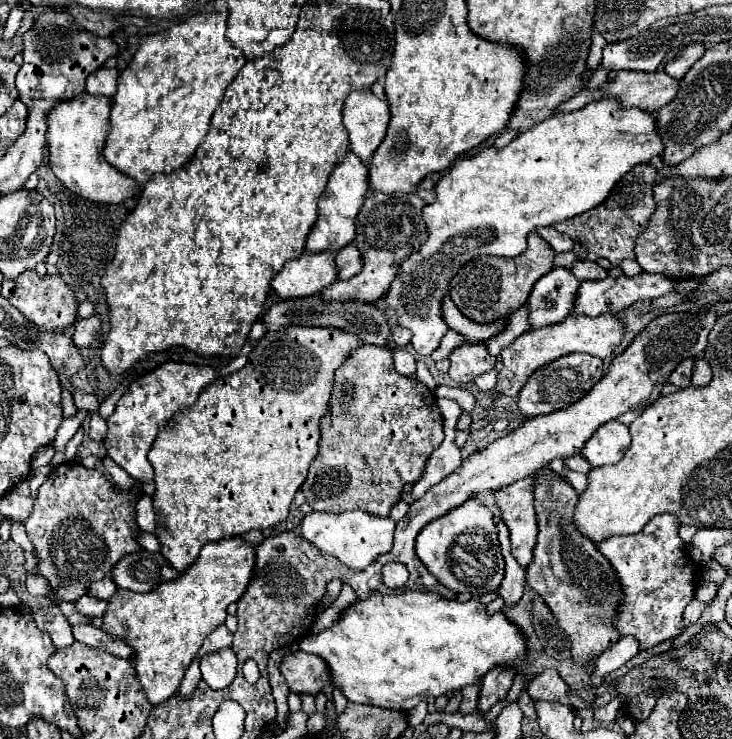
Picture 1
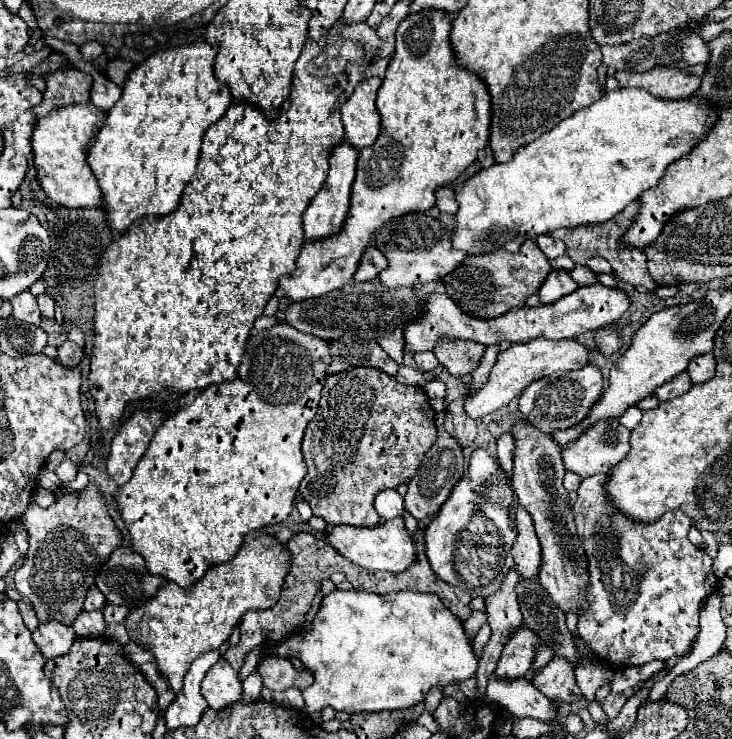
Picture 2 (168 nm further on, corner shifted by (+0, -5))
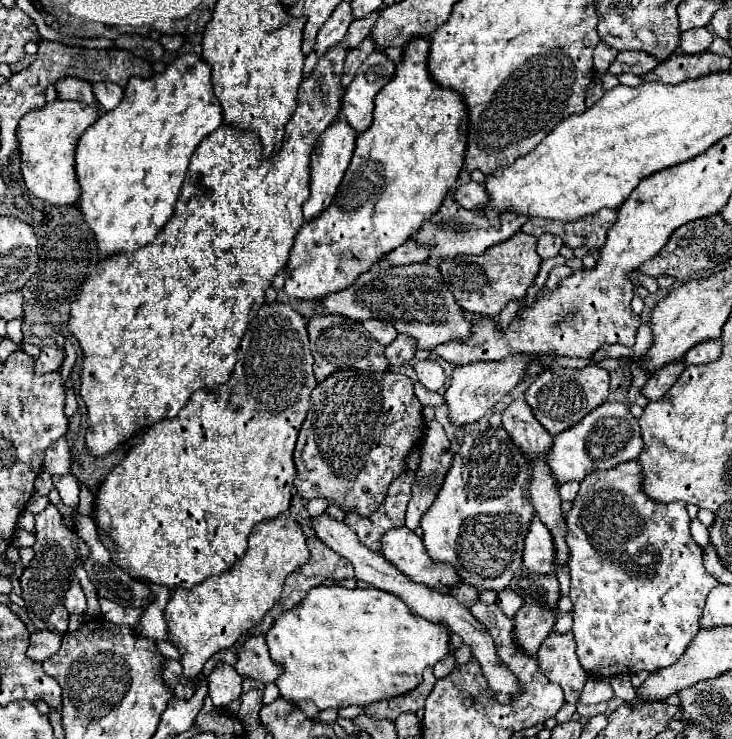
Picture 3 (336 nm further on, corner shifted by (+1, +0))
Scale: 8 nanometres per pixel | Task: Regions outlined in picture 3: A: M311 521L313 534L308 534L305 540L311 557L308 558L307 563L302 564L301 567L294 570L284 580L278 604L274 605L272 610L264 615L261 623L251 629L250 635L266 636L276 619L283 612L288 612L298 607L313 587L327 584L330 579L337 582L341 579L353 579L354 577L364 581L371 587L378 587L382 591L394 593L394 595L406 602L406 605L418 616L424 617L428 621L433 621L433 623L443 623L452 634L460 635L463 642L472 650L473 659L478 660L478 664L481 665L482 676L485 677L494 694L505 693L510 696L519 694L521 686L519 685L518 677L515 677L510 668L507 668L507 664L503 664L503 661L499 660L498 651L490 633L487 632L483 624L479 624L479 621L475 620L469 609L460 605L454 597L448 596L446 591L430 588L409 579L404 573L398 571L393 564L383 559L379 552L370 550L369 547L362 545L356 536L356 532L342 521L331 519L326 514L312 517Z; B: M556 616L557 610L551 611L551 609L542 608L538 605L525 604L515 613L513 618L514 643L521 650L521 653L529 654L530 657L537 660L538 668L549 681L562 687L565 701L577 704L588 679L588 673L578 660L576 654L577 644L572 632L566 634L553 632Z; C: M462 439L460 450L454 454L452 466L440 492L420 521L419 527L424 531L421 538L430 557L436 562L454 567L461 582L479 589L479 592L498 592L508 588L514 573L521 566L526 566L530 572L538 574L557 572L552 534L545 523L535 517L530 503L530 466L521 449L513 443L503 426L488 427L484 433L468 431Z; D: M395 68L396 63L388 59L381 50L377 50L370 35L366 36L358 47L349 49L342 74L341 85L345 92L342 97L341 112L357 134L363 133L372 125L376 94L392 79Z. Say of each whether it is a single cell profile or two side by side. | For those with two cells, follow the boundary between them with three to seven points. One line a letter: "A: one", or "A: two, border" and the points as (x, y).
A: two, border (313, 533), (350, 562), (353, 566), (355, 577)
B: two, border (553, 632), (541, 643), (535, 658)
C: two, border (534, 516), (529, 520), (528, 532), (523, 541), (521, 553), (523, 565)
D: two, border (377, 50), (372, 52), (359, 65), (353, 78), (344, 89)

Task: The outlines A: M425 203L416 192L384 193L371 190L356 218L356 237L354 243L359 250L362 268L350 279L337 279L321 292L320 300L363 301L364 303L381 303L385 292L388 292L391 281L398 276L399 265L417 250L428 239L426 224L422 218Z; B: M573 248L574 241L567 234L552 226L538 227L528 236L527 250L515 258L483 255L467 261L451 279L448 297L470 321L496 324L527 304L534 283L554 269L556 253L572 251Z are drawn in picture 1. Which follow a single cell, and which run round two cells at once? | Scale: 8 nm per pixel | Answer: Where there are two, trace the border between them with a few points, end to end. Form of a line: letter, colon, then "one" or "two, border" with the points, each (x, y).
A: one
B: two, border (535, 232), (551, 247), (555, 254)

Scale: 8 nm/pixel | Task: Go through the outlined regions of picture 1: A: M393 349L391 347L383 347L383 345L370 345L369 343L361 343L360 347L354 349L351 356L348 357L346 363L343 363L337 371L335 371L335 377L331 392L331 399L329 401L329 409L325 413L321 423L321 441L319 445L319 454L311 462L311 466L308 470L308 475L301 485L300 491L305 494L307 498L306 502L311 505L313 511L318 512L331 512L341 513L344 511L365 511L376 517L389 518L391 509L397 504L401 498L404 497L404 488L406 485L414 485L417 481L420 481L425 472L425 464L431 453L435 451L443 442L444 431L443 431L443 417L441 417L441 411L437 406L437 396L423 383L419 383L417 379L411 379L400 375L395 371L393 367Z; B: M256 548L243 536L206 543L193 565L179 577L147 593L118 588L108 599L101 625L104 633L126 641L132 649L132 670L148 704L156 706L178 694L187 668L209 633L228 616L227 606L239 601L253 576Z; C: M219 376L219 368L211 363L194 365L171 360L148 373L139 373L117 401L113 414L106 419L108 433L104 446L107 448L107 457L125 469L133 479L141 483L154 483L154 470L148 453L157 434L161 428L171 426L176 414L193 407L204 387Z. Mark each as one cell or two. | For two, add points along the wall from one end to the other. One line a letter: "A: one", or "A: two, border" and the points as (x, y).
A: one
B: one
C: one

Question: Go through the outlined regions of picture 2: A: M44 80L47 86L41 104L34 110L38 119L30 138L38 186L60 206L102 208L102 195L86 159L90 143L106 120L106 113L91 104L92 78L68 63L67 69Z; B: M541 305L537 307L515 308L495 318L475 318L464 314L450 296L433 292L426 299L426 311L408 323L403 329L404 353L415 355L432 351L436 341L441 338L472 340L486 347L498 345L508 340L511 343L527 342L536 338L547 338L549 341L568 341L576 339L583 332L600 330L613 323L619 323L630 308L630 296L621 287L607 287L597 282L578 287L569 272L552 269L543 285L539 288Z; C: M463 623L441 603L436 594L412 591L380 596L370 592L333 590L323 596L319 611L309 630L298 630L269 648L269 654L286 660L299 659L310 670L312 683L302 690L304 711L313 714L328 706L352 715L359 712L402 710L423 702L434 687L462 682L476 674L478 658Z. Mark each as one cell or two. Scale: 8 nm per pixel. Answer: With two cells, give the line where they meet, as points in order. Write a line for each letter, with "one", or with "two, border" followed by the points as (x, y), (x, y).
A: two, border (89, 101), (59, 107), (38, 117)
B: two, border (577, 286), (573, 291), (562, 297), (541, 304)
C: one

